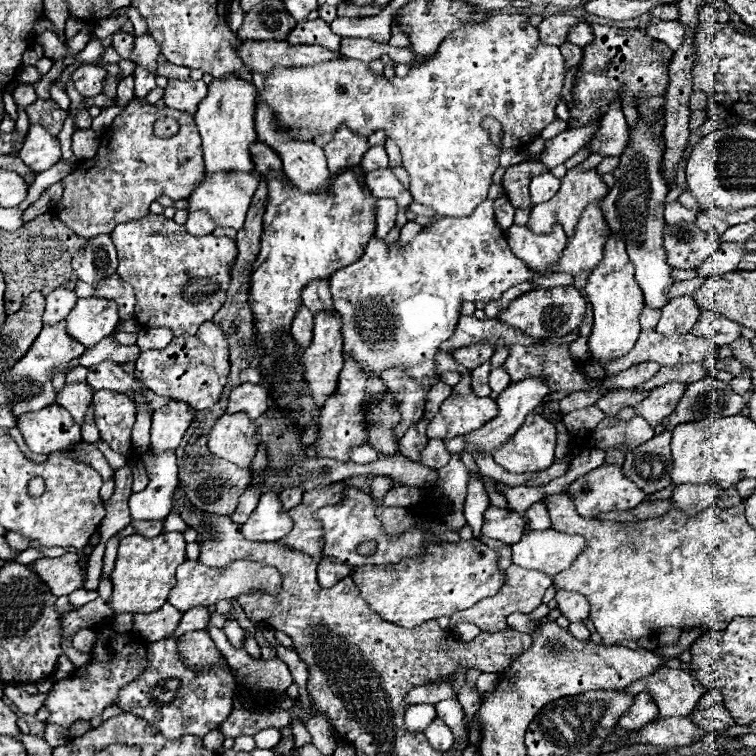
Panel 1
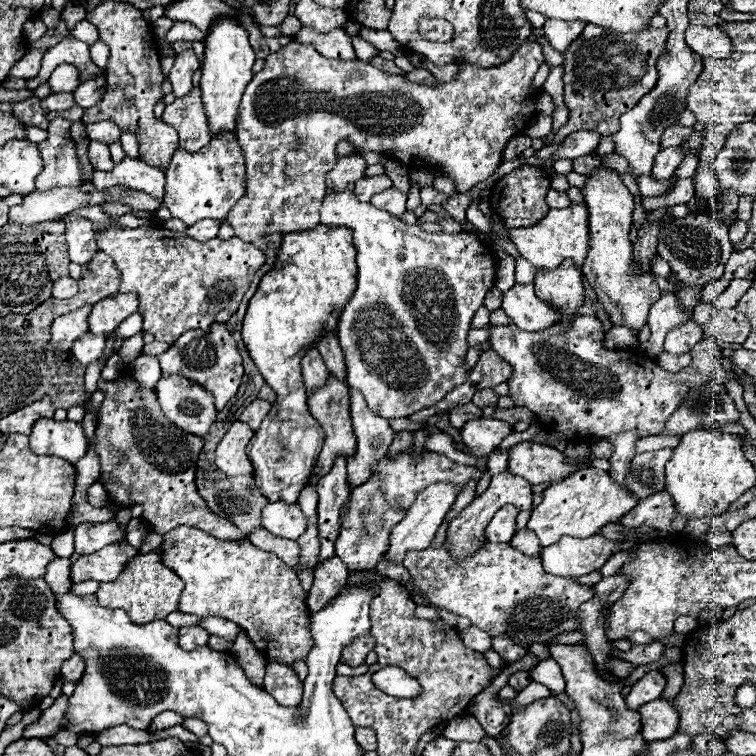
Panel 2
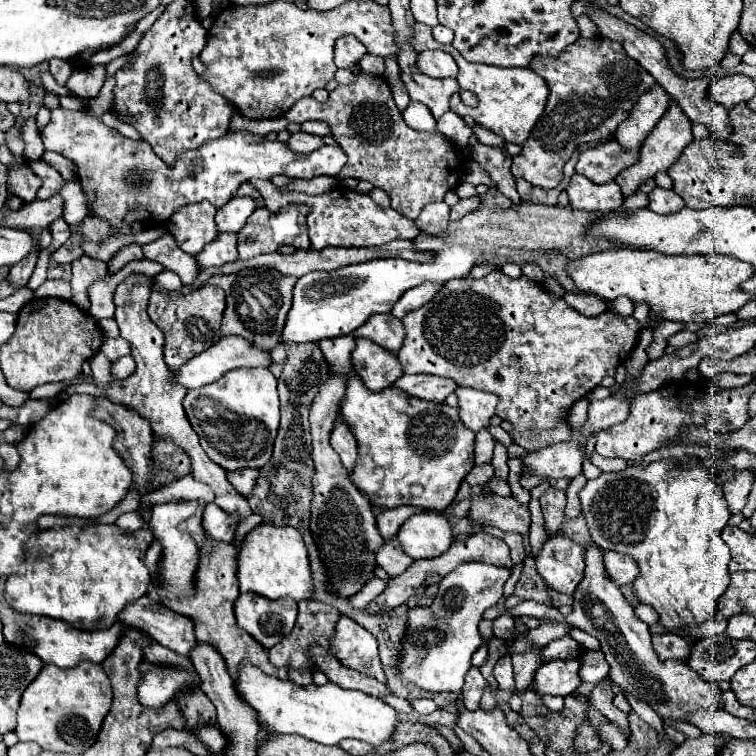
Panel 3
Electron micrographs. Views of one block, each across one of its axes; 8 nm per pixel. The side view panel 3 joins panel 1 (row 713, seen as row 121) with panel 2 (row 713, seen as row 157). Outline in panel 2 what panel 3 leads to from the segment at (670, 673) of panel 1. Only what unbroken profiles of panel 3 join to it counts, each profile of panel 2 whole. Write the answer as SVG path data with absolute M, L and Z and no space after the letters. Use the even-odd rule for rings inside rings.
M658 698L639 708L642 734L646 740L666 740L678 730L678 718L672 700Z

